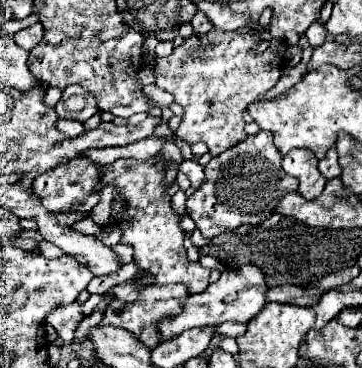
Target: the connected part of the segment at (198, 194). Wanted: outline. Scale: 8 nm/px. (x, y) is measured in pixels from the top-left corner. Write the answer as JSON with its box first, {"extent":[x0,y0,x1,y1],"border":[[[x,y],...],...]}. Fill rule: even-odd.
{"extent":[187,131,293,239],"border":[[[267,131],[249,135],[243,143],[213,157],[205,165],[205,171],[203,185],[187,199],[187,215],[197,223],[205,239],[213,239],[241,225],[263,223],[263,215],[273,213],[279,199],[293,191],[287,187],[293,177],[281,169],[281,153],[273,143],[273,135]]]}

